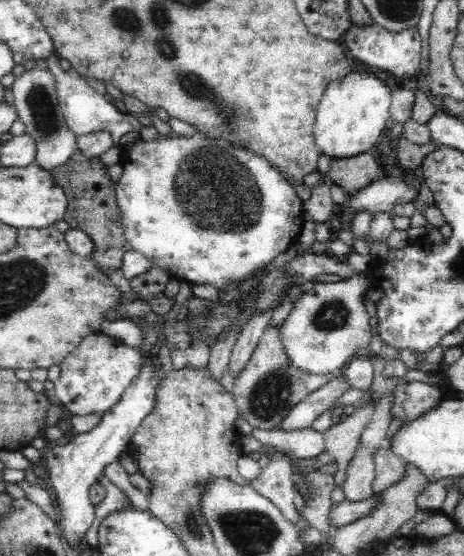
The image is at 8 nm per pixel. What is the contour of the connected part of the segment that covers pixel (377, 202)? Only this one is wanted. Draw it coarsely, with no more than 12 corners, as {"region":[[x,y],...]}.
{"region":[[379,179],[349,197],[361,213],[393,213],[421,195],[407,181]]}

